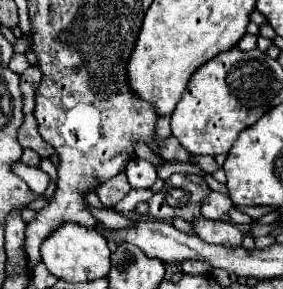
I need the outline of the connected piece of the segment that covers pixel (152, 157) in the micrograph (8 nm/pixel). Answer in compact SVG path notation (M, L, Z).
M136 142L134 144L134 152L138 158L142 158L151 162L158 169L162 161L158 158L144 142Z

